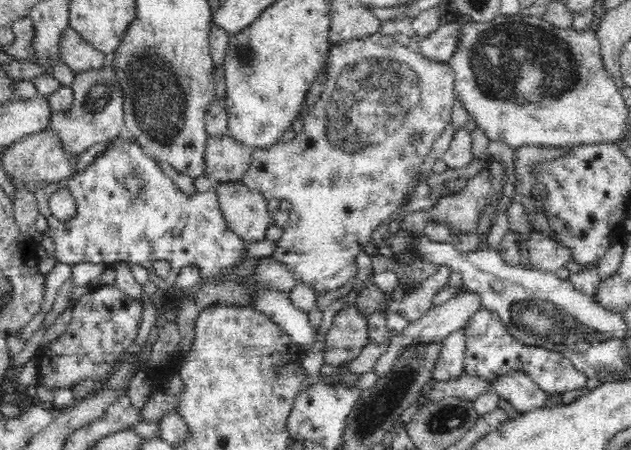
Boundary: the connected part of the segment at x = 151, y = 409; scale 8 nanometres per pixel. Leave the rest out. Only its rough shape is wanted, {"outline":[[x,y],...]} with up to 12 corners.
{"outline":[[172,376],[168,392],[156,390],[140,409],[142,420],[159,421],[174,413],[182,379]]}

